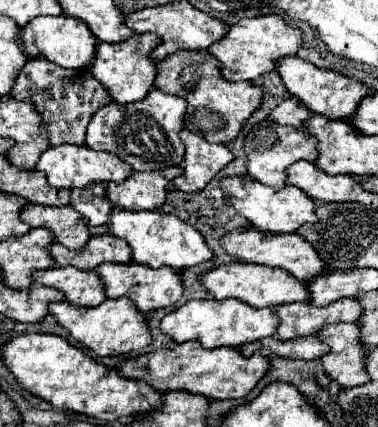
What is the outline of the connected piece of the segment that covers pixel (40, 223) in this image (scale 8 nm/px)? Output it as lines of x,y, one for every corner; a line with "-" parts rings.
28,204
20,216
32,228
54,230
56,242
64,244
70,250
86,248
86,242
90,240
90,232
82,222
82,214
78,214
72,206
52,208
42,204

